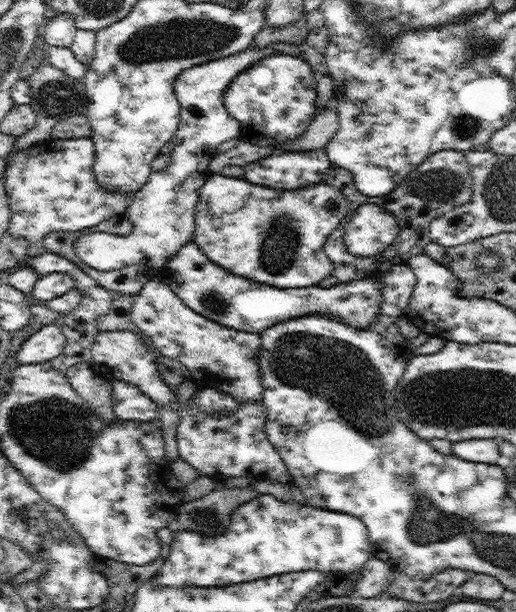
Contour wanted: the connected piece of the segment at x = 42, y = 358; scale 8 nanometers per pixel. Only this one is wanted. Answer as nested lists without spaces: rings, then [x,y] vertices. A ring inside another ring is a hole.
[[[54,323],[45,325],[33,333],[21,345],[17,359],[20,364],[40,364],[51,362],[58,357],[64,346],[66,338],[63,331]]]

